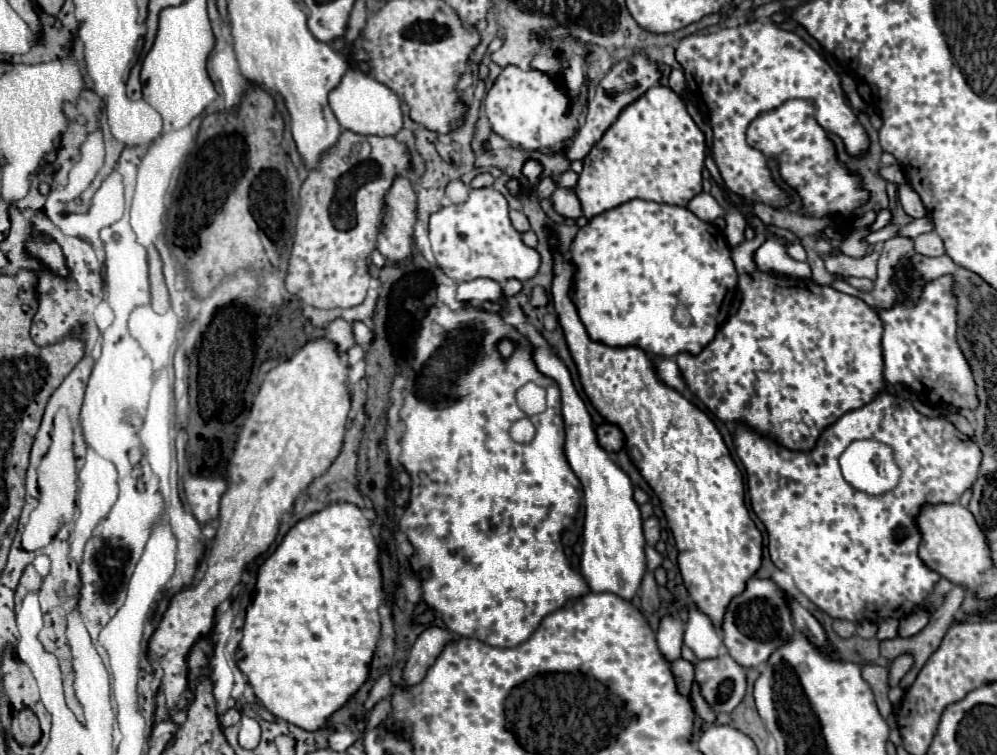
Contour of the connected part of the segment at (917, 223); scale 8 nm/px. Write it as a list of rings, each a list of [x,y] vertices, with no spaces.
[[[921,217],[921,219],[915,219],[913,223],[909,223],[909,225],[901,227],[901,233],[899,233],[899,235],[915,239],[917,235],[927,233],[927,231],[933,231],[933,221],[931,221],[929,217]]]

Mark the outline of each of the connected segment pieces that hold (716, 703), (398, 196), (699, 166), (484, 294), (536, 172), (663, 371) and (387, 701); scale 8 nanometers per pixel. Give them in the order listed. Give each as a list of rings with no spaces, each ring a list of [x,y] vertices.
[[[731,655],[699,661],[695,665],[695,681],[701,687],[701,697],[719,713],[731,713],[745,695],[745,673]]]
[[[397,175],[385,195],[383,225],[377,237],[377,249],[391,263],[399,263],[411,255],[413,223],[417,217],[417,195],[407,177]]]
[[[657,85],[653,91],[647,91],[637,103],[631,103],[621,111],[621,119],[605,131],[605,139],[589,151],[589,155],[583,159],[583,171],[579,175],[579,181],[575,185],[577,199],[581,203],[581,211],[587,219],[613,209],[625,201],[631,199],[645,199],[655,203],[667,203],[667,205],[679,205],[687,207],[687,203],[703,191],[703,161],[705,161],[705,135],[695,125],[691,115],[687,113],[685,103],[677,93],[673,93],[669,87]]]
[[[473,279],[461,283],[457,289],[457,301],[503,301],[501,285],[493,279]]]
[[[527,161],[525,167],[523,167],[523,173],[525,177],[529,179],[529,189],[535,187],[535,183],[539,181],[539,175],[541,175],[541,165],[537,161]]]
[[[661,359],[661,361],[655,361],[655,373],[657,377],[671,389],[677,389],[677,391],[683,391],[685,389],[685,381],[679,373],[679,367],[673,359]]]
[[[386,697],[380,701],[371,711],[370,718],[367,722],[366,730],[371,730],[380,725],[391,710],[391,697]]]

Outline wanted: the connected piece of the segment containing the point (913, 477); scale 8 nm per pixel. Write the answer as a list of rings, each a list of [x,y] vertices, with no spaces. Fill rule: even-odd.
[[[879,393],[871,403],[867,403],[865,407],[857,409],[857,411],[849,411],[845,413],[833,427],[829,427],[825,431],[825,435],[821,435],[821,439],[817,441],[815,449],[809,451],[809,453],[797,453],[797,451],[789,451],[785,447],[781,447],[777,441],[769,439],[769,437],[761,437],[757,435],[753,429],[749,429],[747,425],[737,425],[735,429],[735,447],[737,447],[737,455],[747,471],[747,489],[749,489],[749,497],[751,497],[751,507],[755,511],[755,515],[763,521],[765,529],[767,529],[767,535],[769,535],[769,555],[771,555],[771,561],[787,571],[797,589],[807,595],[809,601],[813,601],[819,609],[823,609],[829,617],[833,619],[847,619],[851,623],[859,623],[863,619],[867,621],[881,621],[881,619],[887,619],[887,617],[895,617],[895,619],[903,619],[905,615],[909,615],[911,611],[915,611],[917,607],[923,605],[923,601],[927,599],[927,595],[933,591],[935,583],[939,581],[939,575],[933,573],[929,567],[925,567],[925,563],[919,559],[917,555],[917,547],[919,547],[919,541],[921,541],[921,535],[919,535],[919,529],[917,529],[917,523],[915,523],[915,517],[919,515],[919,509],[921,505],[925,503],[955,503],[959,501],[959,497],[973,485],[973,481],[977,479],[977,471],[979,471],[979,463],[981,463],[981,449],[977,447],[977,443],[973,443],[973,439],[969,439],[967,435],[963,435],[959,429],[955,429],[955,425],[951,425],[947,419],[943,417],[925,417],[921,413],[917,413],[911,405],[909,399],[897,395],[893,397],[891,393]],[[857,439],[873,439],[873,441],[879,441],[879,443],[885,443],[887,447],[893,449],[893,455],[895,455],[895,463],[901,467],[901,477],[899,477],[899,483],[895,489],[883,493],[883,495],[867,495],[863,491],[857,491],[855,487],[851,487],[843,475],[841,475],[841,465],[839,465],[839,457],[841,453],[845,451],[845,447],[851,443],[851,441],[857,441]]]

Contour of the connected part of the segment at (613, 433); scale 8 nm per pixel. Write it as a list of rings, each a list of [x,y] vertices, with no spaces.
[[[603,423],[597,427],[597,441],[607,453],[617,453],[623,449],[623,433],[617,425]]]

